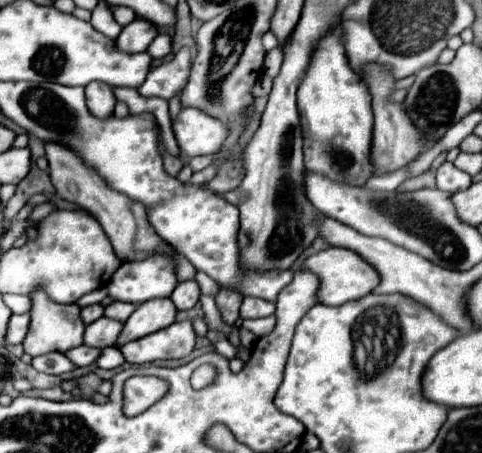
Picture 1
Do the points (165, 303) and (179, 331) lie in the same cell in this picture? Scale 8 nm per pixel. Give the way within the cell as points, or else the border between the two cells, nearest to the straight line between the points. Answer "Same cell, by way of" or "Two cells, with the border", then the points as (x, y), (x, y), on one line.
Two cells, with the border (119, 347), (126, 342), (143, 338), (148, 336), (148, 334), (162, 330), (162, 328), (167, 328), (175, 322)

